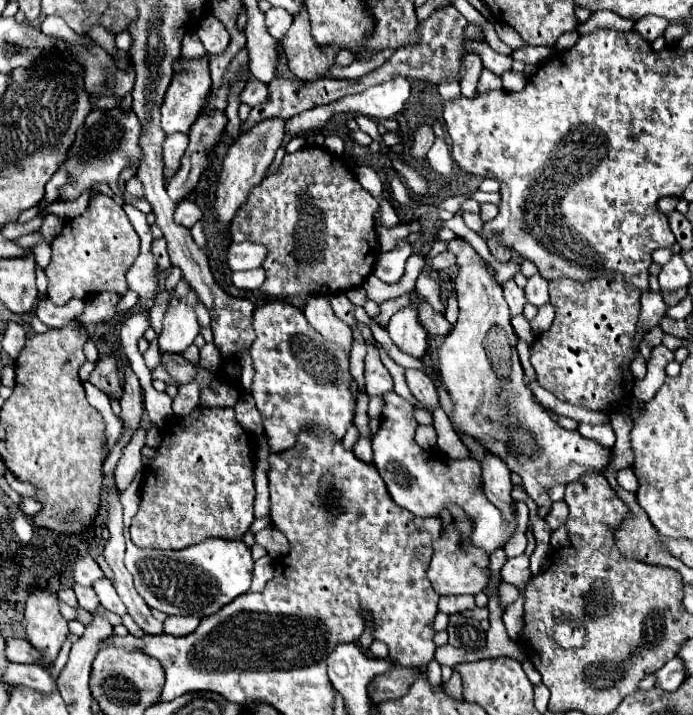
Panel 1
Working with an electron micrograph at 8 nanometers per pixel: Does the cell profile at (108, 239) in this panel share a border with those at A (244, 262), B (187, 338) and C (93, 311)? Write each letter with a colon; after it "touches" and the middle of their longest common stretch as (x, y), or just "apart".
A: apart
B: apart
C: touches (104, 292)

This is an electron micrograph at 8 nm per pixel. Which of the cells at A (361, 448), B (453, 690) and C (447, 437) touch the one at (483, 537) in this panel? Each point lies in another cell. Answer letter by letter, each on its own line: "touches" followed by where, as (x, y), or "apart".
A: touches (371, 450)
B: apart
C: touches (454, 459)

